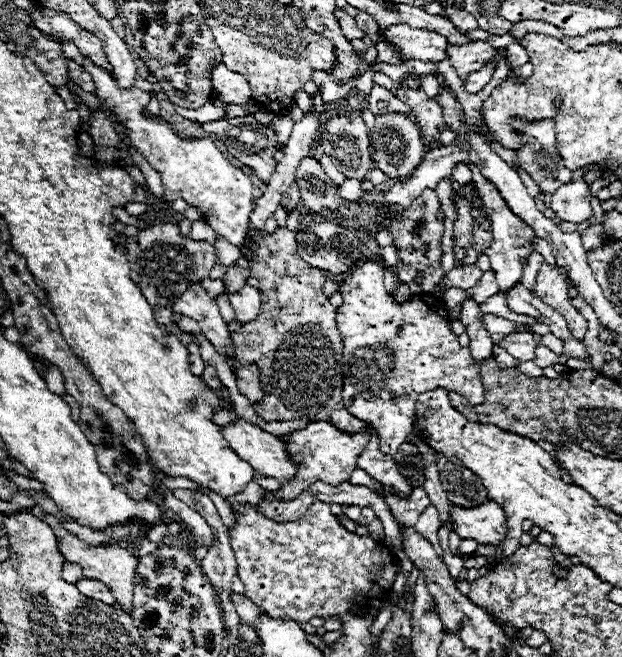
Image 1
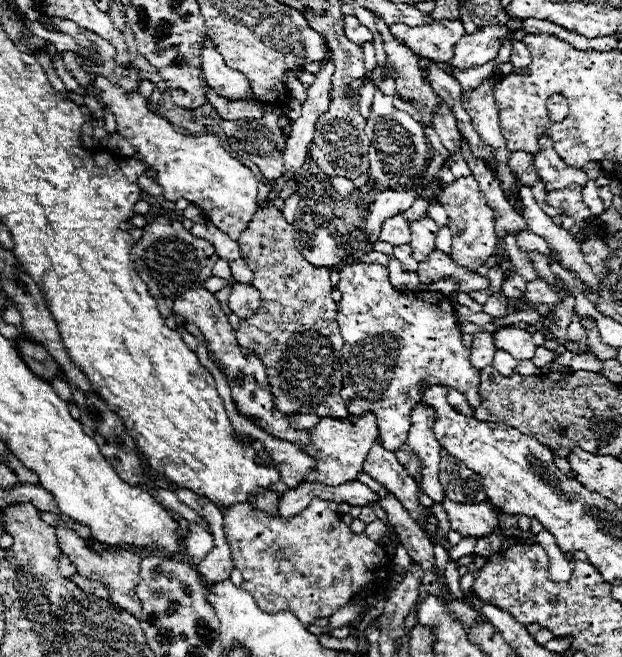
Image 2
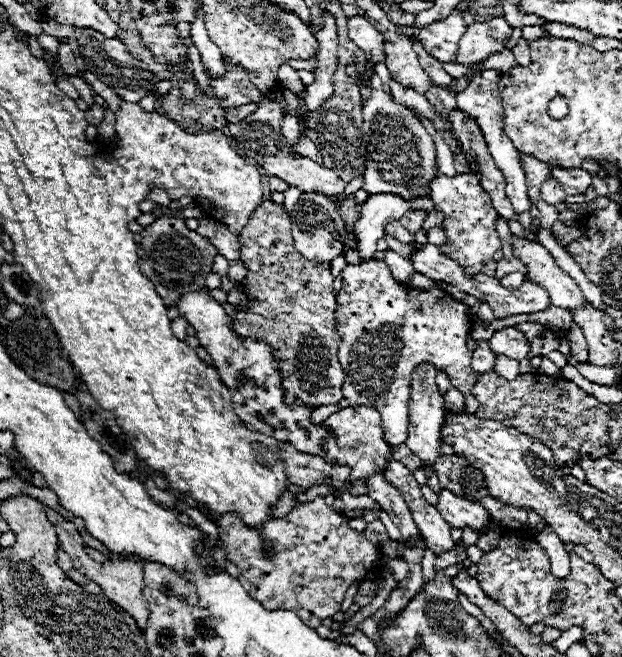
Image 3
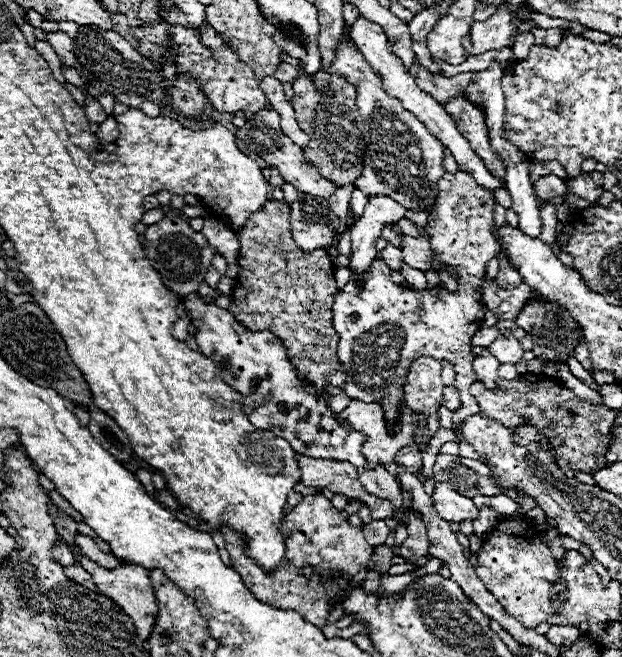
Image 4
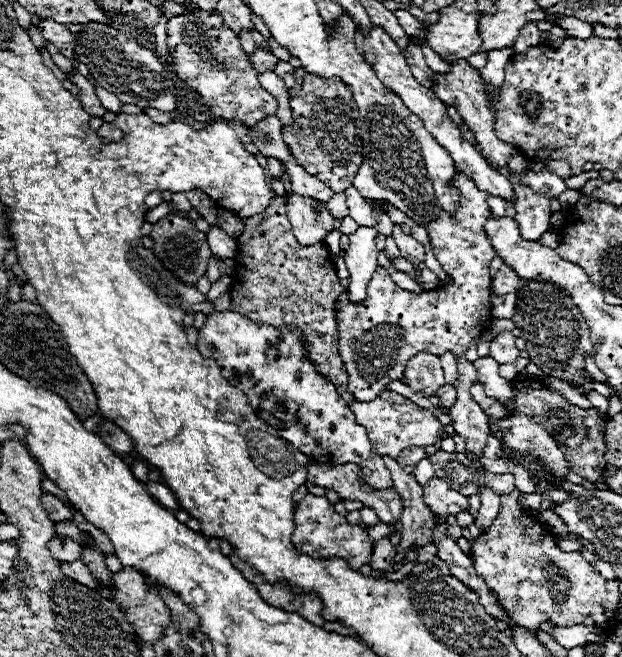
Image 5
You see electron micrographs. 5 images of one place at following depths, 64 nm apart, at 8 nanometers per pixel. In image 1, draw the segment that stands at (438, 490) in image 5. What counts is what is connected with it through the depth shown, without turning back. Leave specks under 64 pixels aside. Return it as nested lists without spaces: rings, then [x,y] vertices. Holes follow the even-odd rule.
[[[486,502],[476,508],[452,506],[452,516],[460,538],[472,538],[486,546],[500,546],[506,538],[508,520],[496,502]]]

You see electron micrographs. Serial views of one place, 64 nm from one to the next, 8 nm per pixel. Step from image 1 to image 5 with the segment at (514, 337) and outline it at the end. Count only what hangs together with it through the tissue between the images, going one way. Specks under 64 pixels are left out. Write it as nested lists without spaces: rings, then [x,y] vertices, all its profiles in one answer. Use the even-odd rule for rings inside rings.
[[[500,332],[490,342],[490,356],[500,364],[514,364],[520,358],[520,350],[514,344],[514,336],[510,332]]]

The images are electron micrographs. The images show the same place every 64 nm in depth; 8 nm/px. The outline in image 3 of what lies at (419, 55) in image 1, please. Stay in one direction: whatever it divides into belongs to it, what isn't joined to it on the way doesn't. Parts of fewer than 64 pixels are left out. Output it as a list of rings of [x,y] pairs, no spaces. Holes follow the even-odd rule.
[[[456,8],[448,18],[432,22],[424,28],[398,26],[398,30],[402,30],[402,34],[406,34],[408,38],[418,40],[432,58],[436,58],[440,62],[456,62],[458,40],[466,32],[466,26]]]

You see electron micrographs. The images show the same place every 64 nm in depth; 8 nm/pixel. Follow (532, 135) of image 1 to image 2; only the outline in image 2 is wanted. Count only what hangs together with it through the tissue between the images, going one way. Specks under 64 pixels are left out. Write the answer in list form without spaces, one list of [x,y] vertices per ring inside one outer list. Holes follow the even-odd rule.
[[[554,94],[547,102],[549,119],[551,122],[559,122],[568,114],[566,98],[561,94]],[[546,134],[540,138],[540,142],[542,142],[542,150],[532,152],[532,166],[536,168],[546,192],[560,190],[568,184],[584,186],[588,182],[584,170],[574,170],[564,166],[562,158],[558,158],[554,148],[550,146],[550,138],[546,138]]]

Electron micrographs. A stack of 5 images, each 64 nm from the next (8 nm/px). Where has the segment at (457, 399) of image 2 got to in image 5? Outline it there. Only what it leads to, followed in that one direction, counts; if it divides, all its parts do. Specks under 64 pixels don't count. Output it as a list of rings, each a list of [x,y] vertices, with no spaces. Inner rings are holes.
[[[446,384],[446,386],[442,386],[442,388],[438,390],[438,396],[440,396],[440,400],[442,400],[442,404],[444,404],[446,408],[452,408],[454,402],[456,402],[456,388],[450,386],[450,384]]]

